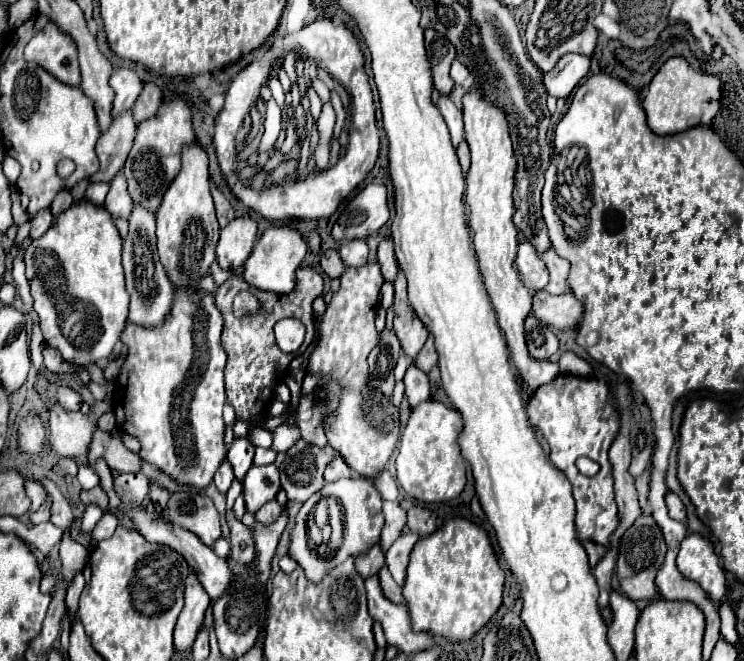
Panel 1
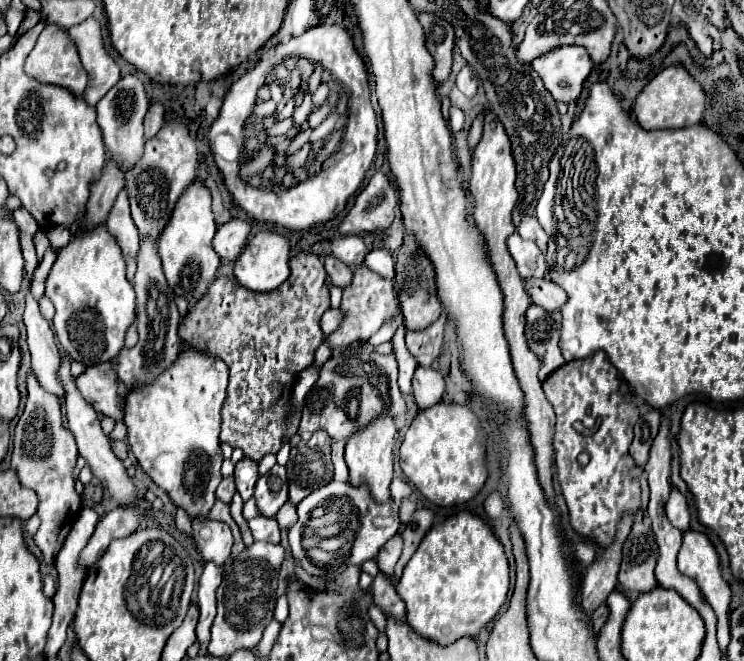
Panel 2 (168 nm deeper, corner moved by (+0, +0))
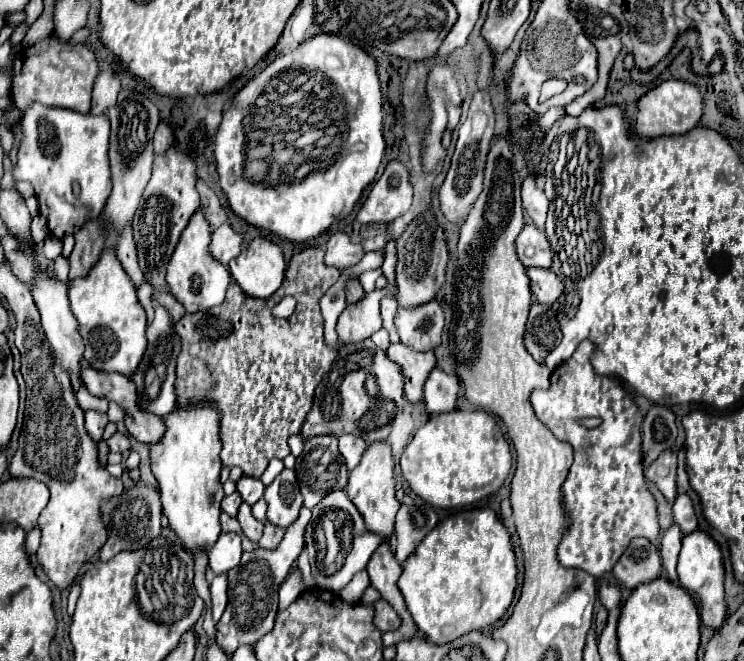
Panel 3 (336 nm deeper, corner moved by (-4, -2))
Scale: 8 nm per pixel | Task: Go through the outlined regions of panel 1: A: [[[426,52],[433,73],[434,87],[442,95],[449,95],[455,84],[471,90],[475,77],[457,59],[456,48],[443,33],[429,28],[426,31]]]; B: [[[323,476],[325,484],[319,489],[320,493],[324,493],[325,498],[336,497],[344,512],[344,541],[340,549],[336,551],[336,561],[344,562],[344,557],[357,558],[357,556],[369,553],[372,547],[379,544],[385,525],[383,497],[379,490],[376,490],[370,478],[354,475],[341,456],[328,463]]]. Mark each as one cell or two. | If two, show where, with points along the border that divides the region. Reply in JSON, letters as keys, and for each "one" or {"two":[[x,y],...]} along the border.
{"A":{"two":[[456,57],[451,63],[449,71],[449,75],[455,83]]},"B":{"two":[[354,475],[339,478],[325,483]]}}

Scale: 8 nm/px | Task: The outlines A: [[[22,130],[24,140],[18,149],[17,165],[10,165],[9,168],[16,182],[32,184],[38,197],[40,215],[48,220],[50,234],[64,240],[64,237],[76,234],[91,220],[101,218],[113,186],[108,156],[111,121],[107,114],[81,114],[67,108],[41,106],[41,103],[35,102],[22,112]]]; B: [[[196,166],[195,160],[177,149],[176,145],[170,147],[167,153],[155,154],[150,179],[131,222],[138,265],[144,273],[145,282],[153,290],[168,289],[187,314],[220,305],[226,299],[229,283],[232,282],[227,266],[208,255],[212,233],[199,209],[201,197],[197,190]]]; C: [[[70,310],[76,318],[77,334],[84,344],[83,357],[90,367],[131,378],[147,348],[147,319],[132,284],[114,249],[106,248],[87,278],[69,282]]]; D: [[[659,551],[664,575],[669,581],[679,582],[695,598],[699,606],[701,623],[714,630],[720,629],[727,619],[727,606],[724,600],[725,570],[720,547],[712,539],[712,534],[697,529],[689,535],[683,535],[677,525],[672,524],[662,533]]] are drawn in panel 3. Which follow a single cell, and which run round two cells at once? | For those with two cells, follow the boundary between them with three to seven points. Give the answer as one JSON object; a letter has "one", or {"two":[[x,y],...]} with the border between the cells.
{"A":"one","B":{"two":[[198,209],[191,215],[167,262],[165,270],[167,288]]},"C":"one","D":{"two":[[683,535],[676,561],[678,581]]}}

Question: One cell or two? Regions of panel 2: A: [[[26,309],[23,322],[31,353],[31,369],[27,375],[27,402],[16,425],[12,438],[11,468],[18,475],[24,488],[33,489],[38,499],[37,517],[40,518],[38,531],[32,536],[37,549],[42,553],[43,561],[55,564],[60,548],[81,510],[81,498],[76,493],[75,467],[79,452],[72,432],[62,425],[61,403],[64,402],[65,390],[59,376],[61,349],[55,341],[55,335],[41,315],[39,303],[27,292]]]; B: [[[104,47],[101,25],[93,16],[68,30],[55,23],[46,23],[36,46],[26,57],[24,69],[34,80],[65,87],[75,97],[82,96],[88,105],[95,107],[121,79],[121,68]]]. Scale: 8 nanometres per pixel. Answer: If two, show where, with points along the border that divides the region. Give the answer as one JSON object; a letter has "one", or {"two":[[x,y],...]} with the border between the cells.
{"A":{"two":[[30,373],[35,376],[37,383],[42,388],[50,392],[61,402]]},"B":{"two":[[67,30],[67,34],[75,45],[80,63],[86,74],[86,86],[82,95]]}}

